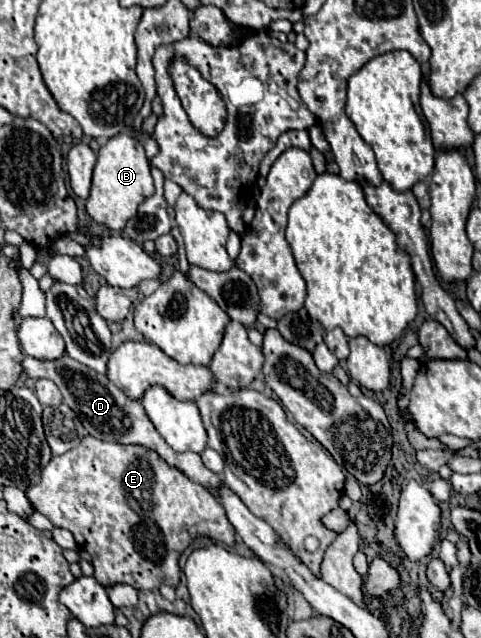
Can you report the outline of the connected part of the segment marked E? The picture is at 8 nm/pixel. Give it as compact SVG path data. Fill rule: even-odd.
M87 435L75 449L49 461L39 485L27 491L27 499L33 509L43 513L55 527L65 527L73 533L79 547L93 557L93 577L103 587L133 581L137 589L157 589L161 583L167 583L167 577L179 577L177 561L195 537L209 537L215 543L235 545L235 529L227 521L221 503L203 485L193 483L155 451L141 445L107 443ZM95 547L101 547L105 553L97 553Z

